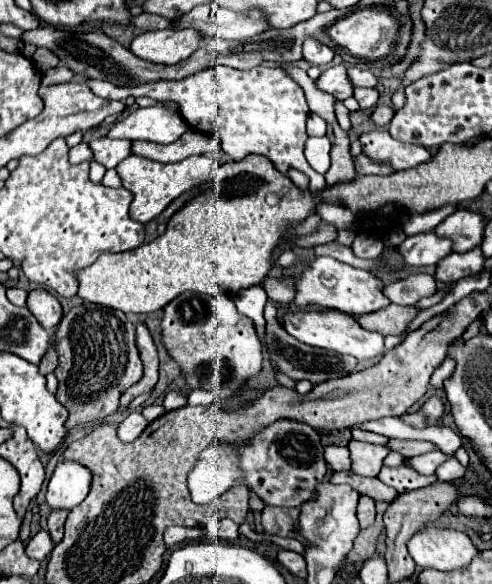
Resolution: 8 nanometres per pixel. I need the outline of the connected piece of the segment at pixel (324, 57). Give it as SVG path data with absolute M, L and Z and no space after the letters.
M309 37L309 39L305 39L305 43L303 43L303 57L305 57L305 61L309 61L309 63L313 63L313 65L323 67L323 65L327 65L327 63L333 61L335 53L333 53L333 49L329 49L327 45L323 45L323 43L319 43L317 39Z

